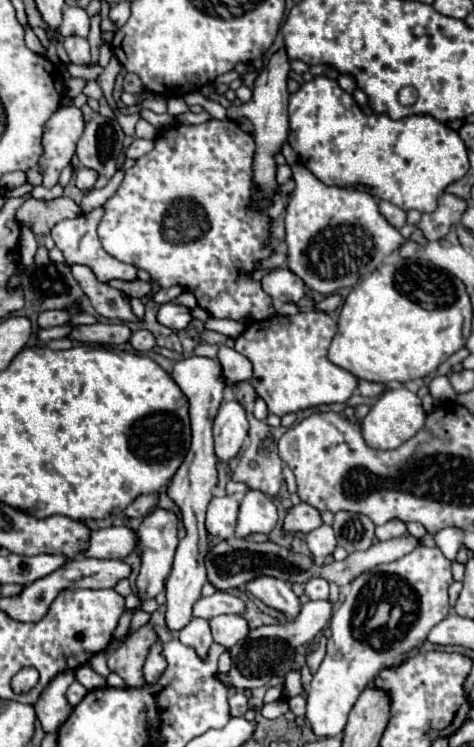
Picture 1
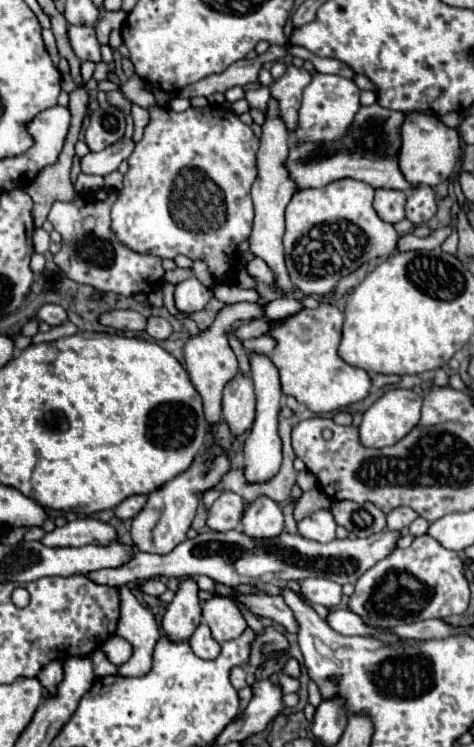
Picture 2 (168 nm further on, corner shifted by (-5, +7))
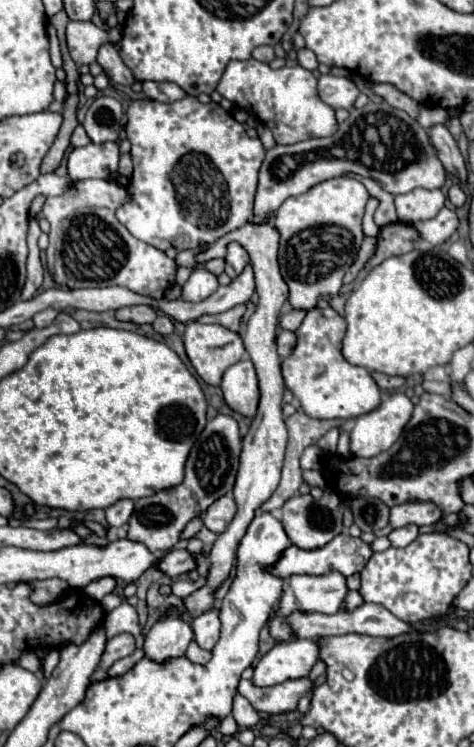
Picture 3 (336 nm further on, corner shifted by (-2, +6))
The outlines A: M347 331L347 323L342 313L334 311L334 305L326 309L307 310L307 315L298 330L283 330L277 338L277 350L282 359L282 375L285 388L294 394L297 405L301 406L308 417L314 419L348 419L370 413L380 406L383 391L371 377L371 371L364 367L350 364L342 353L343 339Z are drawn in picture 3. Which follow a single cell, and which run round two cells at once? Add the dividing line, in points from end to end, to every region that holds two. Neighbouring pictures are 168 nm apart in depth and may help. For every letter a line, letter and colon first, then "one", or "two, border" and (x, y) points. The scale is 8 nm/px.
A: two, border (295, 331), (295, 347), (282, 360)

